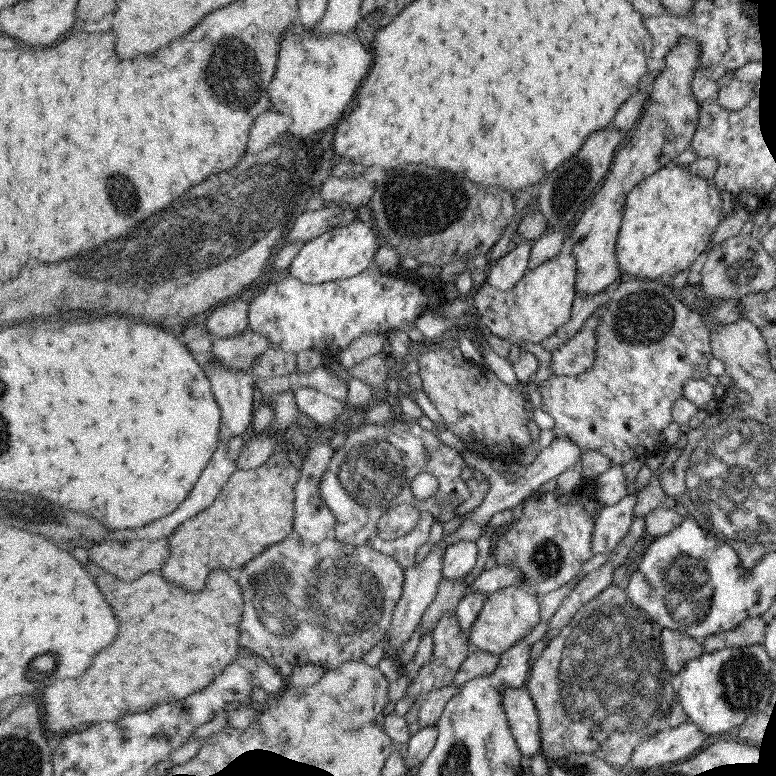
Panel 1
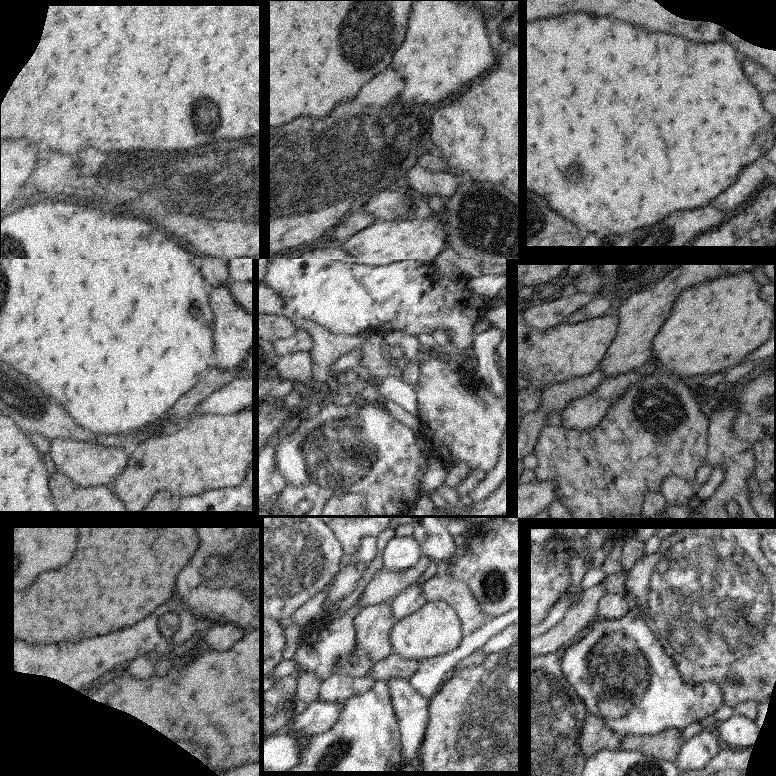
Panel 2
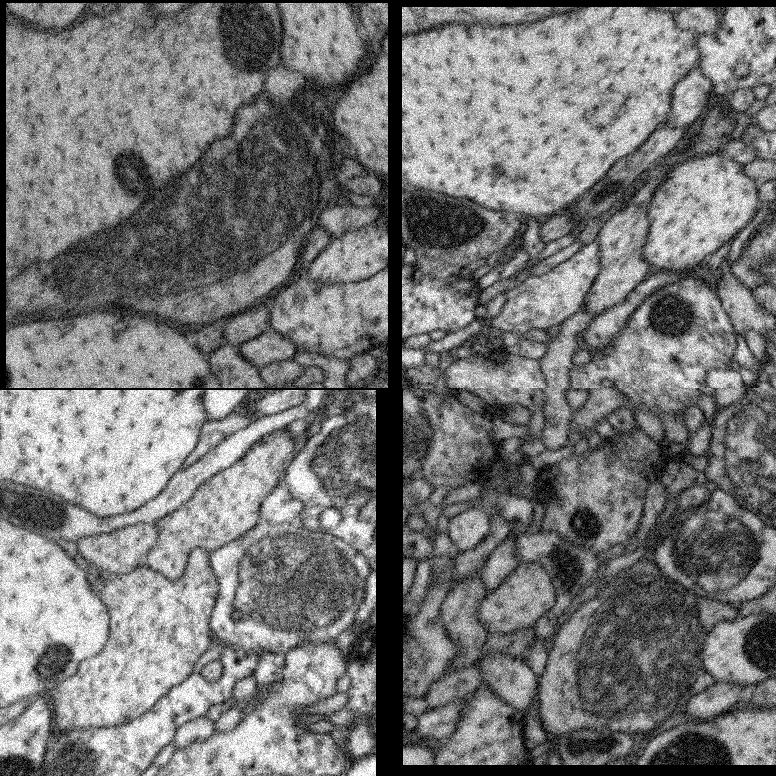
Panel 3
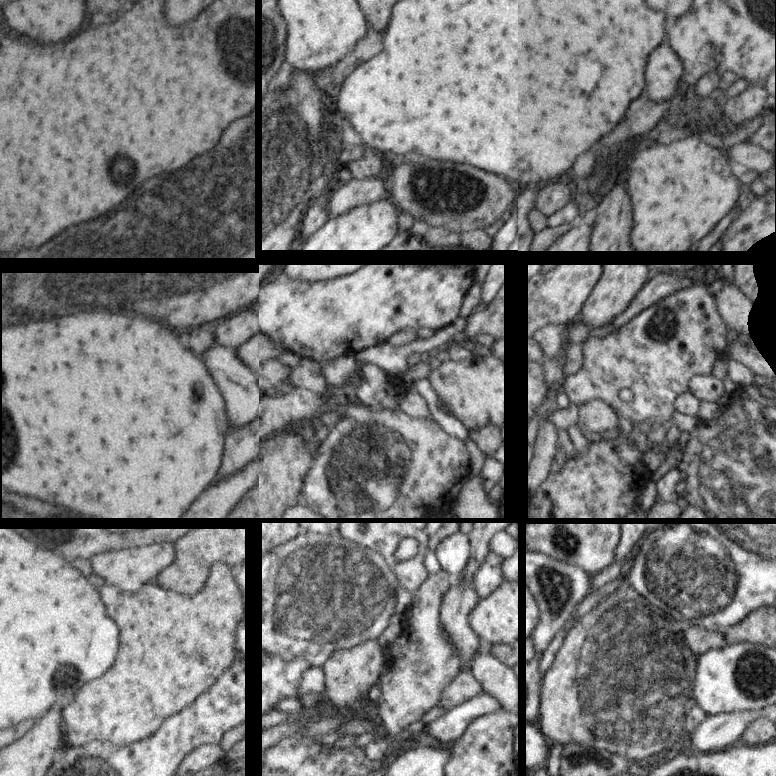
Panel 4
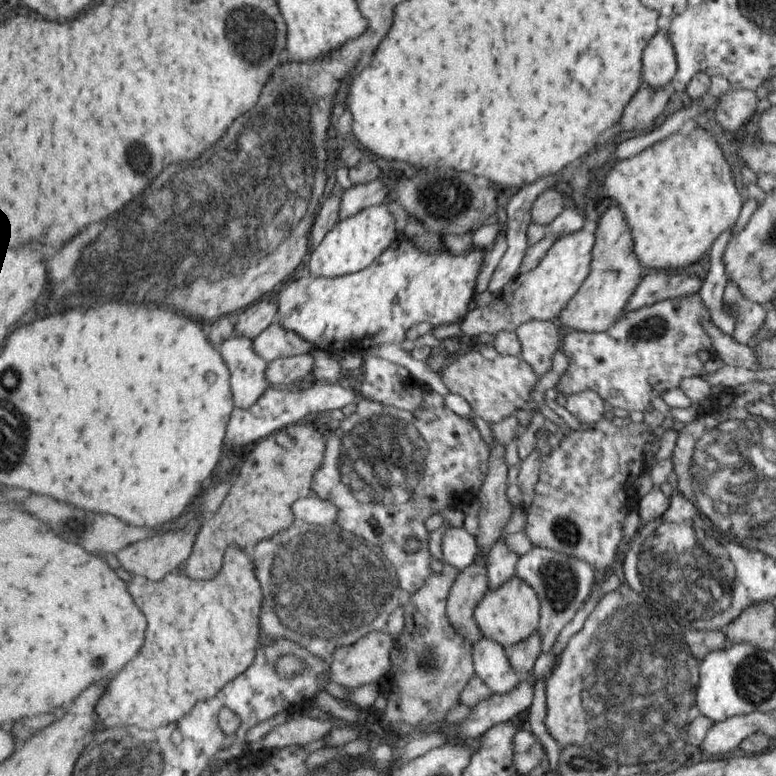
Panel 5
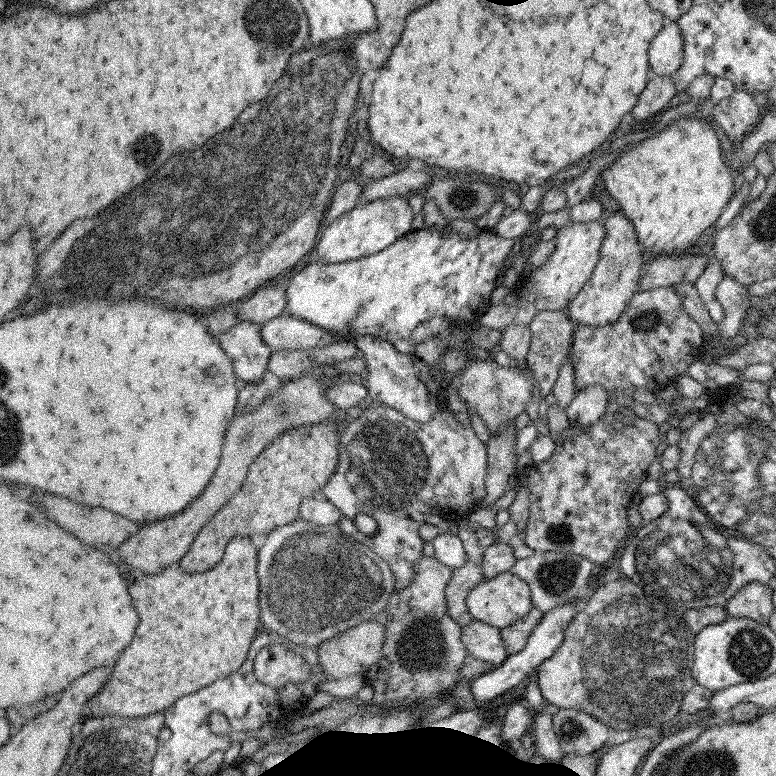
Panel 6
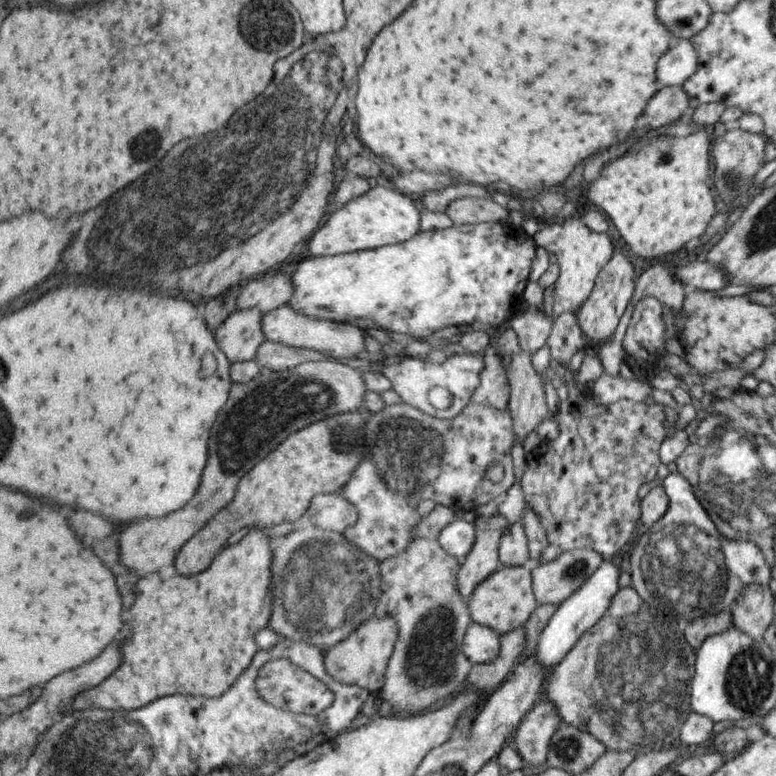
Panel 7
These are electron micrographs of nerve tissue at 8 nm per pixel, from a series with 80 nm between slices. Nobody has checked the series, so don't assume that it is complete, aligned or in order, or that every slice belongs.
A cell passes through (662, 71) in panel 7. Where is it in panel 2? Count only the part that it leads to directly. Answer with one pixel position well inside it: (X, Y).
(750, 181)

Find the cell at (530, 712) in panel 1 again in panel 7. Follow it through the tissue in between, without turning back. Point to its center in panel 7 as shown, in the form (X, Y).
(482, 645)

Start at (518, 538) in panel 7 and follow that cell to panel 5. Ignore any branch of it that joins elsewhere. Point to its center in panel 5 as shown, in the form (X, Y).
(502, 562)

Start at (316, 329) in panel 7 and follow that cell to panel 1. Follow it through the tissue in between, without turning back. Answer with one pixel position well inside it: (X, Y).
(240, 353)

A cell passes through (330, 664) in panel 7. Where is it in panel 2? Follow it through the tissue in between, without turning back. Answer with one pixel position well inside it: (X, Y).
(217, 702)

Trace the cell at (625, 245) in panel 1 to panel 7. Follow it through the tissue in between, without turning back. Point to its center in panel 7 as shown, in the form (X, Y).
(658, 203)

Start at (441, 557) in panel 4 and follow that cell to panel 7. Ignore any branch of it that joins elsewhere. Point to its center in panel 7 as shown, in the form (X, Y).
(458, 539)

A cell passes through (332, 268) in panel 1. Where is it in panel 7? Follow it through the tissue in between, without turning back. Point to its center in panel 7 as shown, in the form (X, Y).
(382, 220)

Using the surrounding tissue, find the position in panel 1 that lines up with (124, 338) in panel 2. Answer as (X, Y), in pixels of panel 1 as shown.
(137, 433)

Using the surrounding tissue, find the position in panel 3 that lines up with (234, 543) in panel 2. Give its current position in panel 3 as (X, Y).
(244, 572)

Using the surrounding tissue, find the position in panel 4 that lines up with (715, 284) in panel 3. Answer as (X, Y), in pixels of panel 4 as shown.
(708, 291)

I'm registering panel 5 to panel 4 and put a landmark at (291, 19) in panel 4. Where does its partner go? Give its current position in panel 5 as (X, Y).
(289, 20)

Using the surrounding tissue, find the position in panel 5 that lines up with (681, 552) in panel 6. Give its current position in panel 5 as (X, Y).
(683, 559)

